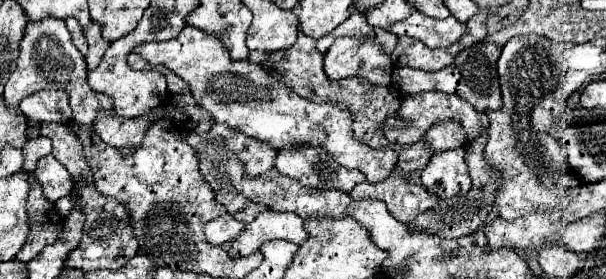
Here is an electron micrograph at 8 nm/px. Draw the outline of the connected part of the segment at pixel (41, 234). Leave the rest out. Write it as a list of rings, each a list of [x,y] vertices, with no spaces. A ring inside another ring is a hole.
[[[32,181],[32,189],[28,195],[28,215],[30,215],[30,235],[26,245],[16,255],[16,259],[20,261],[32,261],[36,255],[42,253],[46,245],[62,237],[66,223],[66,219],[58,215],[54,204],[42,195],[42,185],[38,181]]]

